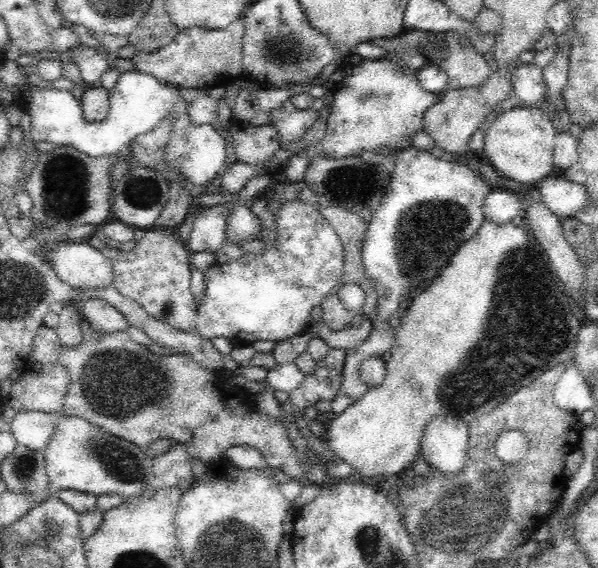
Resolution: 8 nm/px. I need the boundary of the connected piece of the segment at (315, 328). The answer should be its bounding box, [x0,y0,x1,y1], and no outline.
[307,314,374,352]

